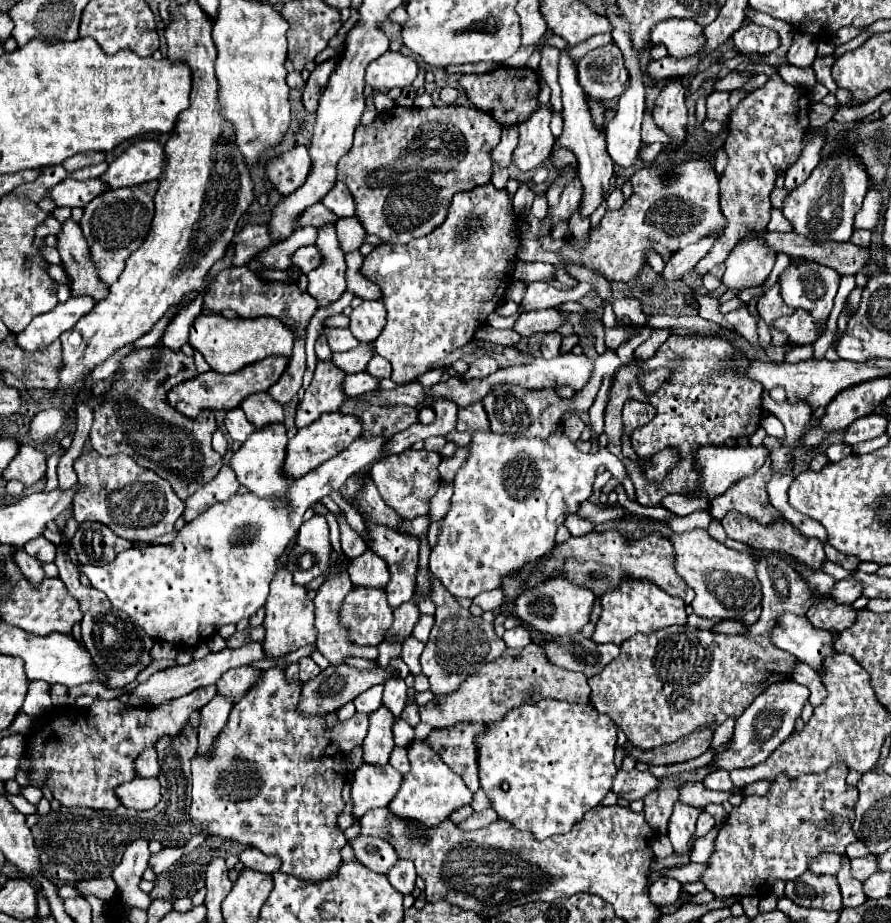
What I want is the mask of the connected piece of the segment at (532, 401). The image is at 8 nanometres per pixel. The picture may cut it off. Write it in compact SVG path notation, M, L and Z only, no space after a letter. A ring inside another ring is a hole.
M607 349L607 353L595 357L593 365L595 367L593 367L593 375L591 375L589 383L573 399L563 399L555 391L527 391L517 385L493 387L493 391L489 391L489 395L485 395L485 399L483 399L483 407L489 417L491 431L509 435L509 437L541 437L541 439L549 437L557 429L557 423L561 421L563 413L567 413L569 409L584 412L589 410L595 403L595 397L597 397L597 391L599 391L599 385L601 385L605 373L615 373L621 367L621 361L615 351ZM585 391L589 391L589 395Z

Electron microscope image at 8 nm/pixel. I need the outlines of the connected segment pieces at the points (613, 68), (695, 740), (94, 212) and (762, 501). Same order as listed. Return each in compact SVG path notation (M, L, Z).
M613 43L589 51L577 63L577 71L583 91L599 101L619 97L629 81L623 65L623 55Z
M703 727L701 731L693 731L693 735L685 735L681 739L677 739L671 745L661 745L657 749L651 751L639 751L635 747L626 742L623 748L618 747L615 751L614 763L618 769L622 766L624 750L629 749L629 753L637 759L637 761L647 761L649 765L669 765L669 763L683 763L689 759L695 759L699 755L703 755L713 739L713 729L711 727Z
M151 181L151 183L135 185L135 187L105 191L103 195L95 197L85 207L85 213L83 213L83 219L81 219L79 225L83 229L83 235L89 241L91 257L97 265L99 277L107 285L117 281L117 277L125 269L125 259L147 237L147 233L151 229L151 221L153 221L153 195L157 193L157 187L159 187L159 183Z
M767 459L755 475L741 479L725 495L711 499L707 511L711 513L713 519L723 519L727 511L739 511L743 515L751 515L763 525L771 523L773 519L779 519L781 513L769 503L765 491L769 479L771 479L771 461Z

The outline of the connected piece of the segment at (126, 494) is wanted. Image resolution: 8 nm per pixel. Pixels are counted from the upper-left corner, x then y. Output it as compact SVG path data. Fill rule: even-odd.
M89 451L79 455L73 467L83 485L81 491L77 491L77 499L73 499L73 517L77 523L99 521L123 539L149 543L159 535L171 533L183 513L183 501L171 485L155 471L139 467L129 455L103 457L97 451Z

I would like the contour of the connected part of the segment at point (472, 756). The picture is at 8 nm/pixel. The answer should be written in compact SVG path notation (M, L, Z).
M459 723L449 729L433 729L431 735L425 739L473 793L479 789L477 751L473 739L483 729L485 727L481 723Z

